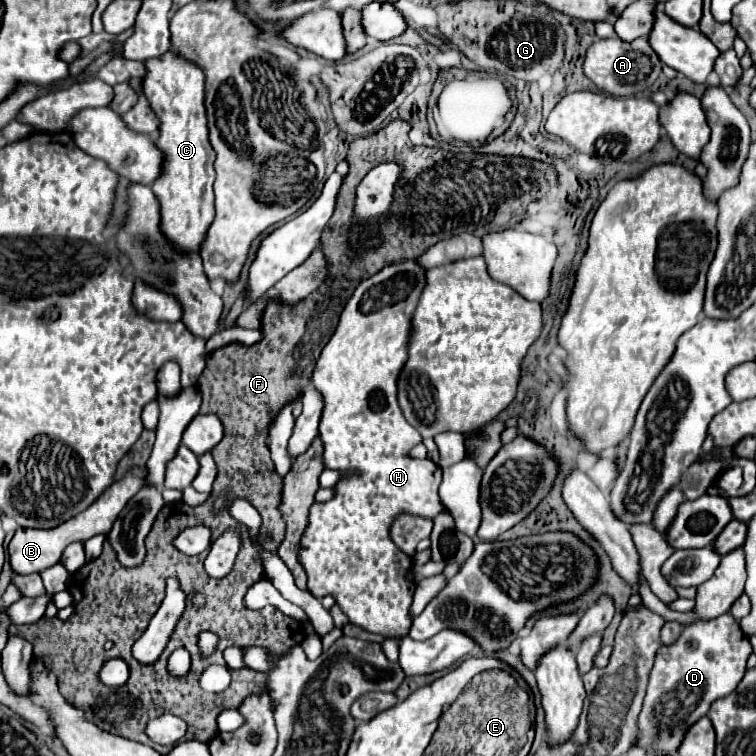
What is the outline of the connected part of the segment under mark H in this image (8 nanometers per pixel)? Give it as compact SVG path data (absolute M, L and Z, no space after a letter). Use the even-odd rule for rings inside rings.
M401 260L401 262L393 262L393 264L387 264L381 272L377 272L375 276L363 280L351 300L345 304L345 310L339 318L339 324L337 324L337 330L335 330L335 336L329 340L329 344L321 350L321 356L317 360L317 366L315 366L315 372L313 372L313 386L323 394L325 398L325 410L323 410L323 416L321 416L321 424L319 424L319 436L323 440L323 446L325 446L325 452L323 452L323 460L325 460L325 466L327 468L339 468L339 470L347 470L347 468L357 468L361 474L359 476L353 476L353 478L345 478L341 480L335 488L337 488L337 494L333 500L329 502L323 502L323 504L313 504L311 506L311 514L309 514L309 526L301 538L301 550L299 550L299 560L309 576L309 592L317 598L323 598L327 594L331 594L337 604L341 606L341 610L349 616L349 622L357 624L357 626L363 626L365 630L369 632L375 632L375 634L383 634L383 636L393 636L393 638L403 638L409 634L409 628L411 628L411 622L413 622L413 616L411 616L411 604L413 604L413 592L415 592L415 582L409 580L409 572L413 568L413 558L407 556L405 552L401 552L395 542L391 540L389 536L389 528L393 524L393 520L399 516L399 514L411 514L411 516L421 516L421 518L435 518L441 510L443 510L443 504L441 504L441 498L439 498L439 484L442 481L442 469L431 462L429 459L415 459L409 458L407 452L417 446L421 442L421 434L405 420L401 408L399 408L399 402L397 402L397 378L401 374L401 368L405 366L405 360L407 360L407 346L409 346L409 334L413 334L411 330L411 320L413 320L413 312L415 312L415 306L417 306L417 300L419 300L419 294L421 290L425 288L425 268L421 268L421 264L417 264L417 260ZM389 296L403 296L399 302L389 302Z

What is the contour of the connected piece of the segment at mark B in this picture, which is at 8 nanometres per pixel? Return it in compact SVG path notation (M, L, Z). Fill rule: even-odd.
M133 468L129 474L125 474L125 478L121 478L119 482L111 484L97 502L93 502L85 512L77 514L73 520L67 520L63 524L59 524L57 528L51 530L31 530L31 528L17 528L13 540L9 542L9 562L13 572L17 574L31 574L31 572L43 572L45 568L57 564L57 560L61 558L63 550L71 544L71 542L85 542L97 534L107 534L109 528L113 526L115 518L119 516L119 512L125 508L125 504L131 500L133 494L137 494L141 490L145 478L145 470L143 468Z

